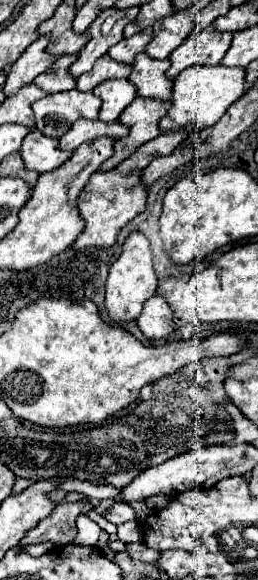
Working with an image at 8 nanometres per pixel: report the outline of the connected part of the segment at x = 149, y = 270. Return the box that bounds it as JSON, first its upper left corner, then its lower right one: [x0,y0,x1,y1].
[106,231,156,323]

